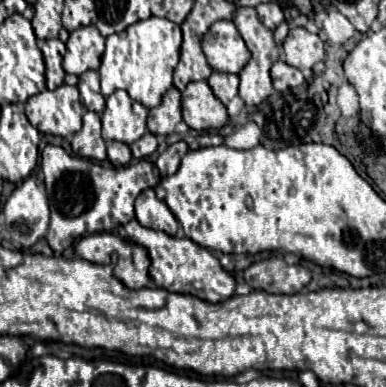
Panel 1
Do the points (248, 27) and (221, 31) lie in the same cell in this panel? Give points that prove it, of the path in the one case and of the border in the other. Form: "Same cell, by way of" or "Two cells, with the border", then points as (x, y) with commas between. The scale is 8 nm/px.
Two cells, with the border (233, 21), (238, 32), (242, 35), (248, 50), (251, 52), (250, 61), (242, 68), (238, 75)

